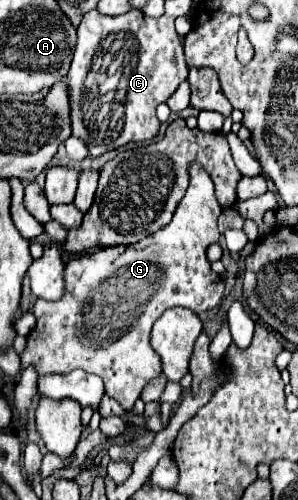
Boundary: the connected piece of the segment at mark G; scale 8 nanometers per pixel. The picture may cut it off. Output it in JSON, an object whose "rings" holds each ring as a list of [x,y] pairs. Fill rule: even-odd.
{"rings":[[[190,166],[190,186],[180,200],[172,222],[148,238],[142,238],[136,244],[128,246],[112,246],[98,248],[94,252],[86,252],[78,258],[72,258],[66,264],[66,282],[68,294],[56,302],[38,298],[34,302],[36,326],[28,334],[28,344],[22,358],[22,368],[34,364],[38,374],[68,374],[76,368],[98,374],[104,380],[106,394],[112,396],[126,412],[132,410],[134,402],[140,398],[142,388],[156,376],[162,374],[160,356],[154,352],[150,344],[152,324],[164,314],[164,310],[174,306],[184,306],[202,314],[206,310],[216,308],[224,300],[224,282],[220,276],[212,272],[210,262],[206,258],[206,248],[218,242],[218,216],[220,204],[214,196],[212,178],[200,166]]]}

